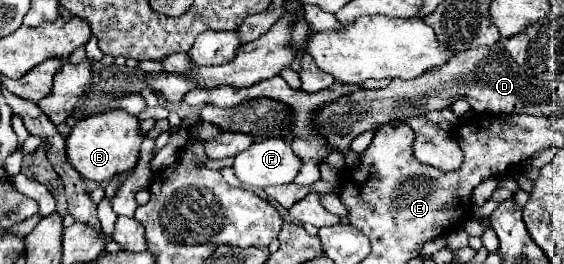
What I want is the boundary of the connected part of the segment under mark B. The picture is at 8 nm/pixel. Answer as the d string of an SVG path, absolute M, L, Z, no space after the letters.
M112 110L102 116L88 116L80 120L70 136L66 138L66 156L68 162L74 166L74 170L84 178L98 184L110 182L116 174L122 174L136 166L140 144L144 136L140 134L140 122L134 116L128 116L126 112Z

